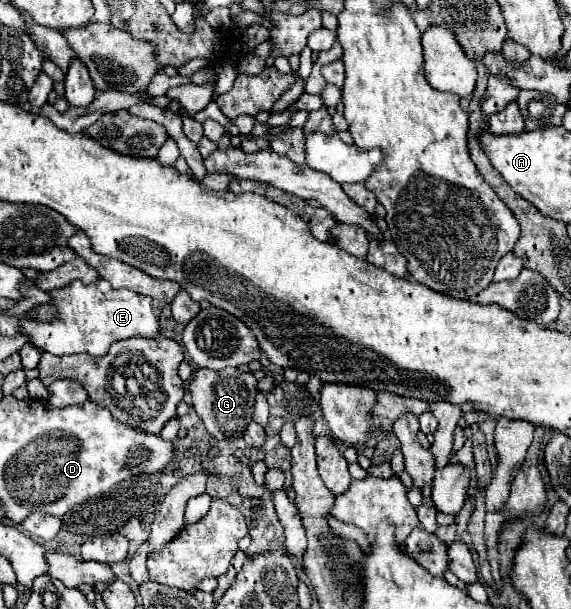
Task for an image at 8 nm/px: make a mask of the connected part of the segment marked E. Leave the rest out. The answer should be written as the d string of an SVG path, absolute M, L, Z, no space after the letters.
M96 280L94 284L72 282L66 288L52 290L52 304L56 304L60 318L56 322L36 322L22 320L22 332L30 336L30 342L50 354L78 354L86 352L92 356L104 356L112 342L124 338L156 338L160 336L160 320L154 312L150 298L132 292L116 290L106 280Z

